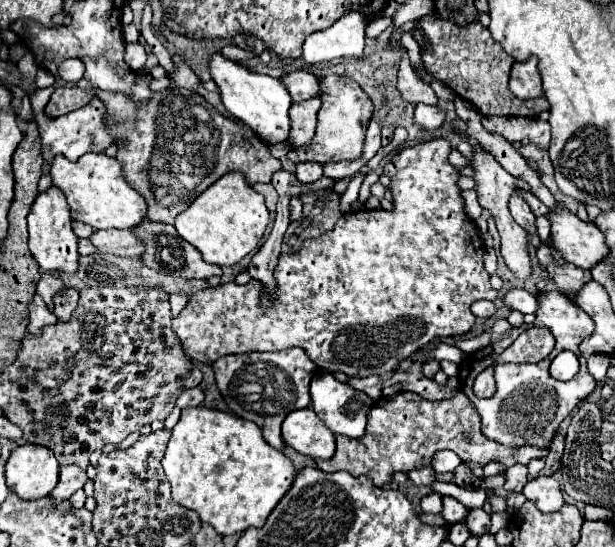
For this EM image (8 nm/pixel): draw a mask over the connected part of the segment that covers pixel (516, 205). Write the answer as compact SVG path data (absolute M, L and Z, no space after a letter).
M512 194L512 198L510 198L510 214L512 214L512 218L522 228L528 230L528 234L534 234L536 232L536 216L532 214L530 206L518 194Z

